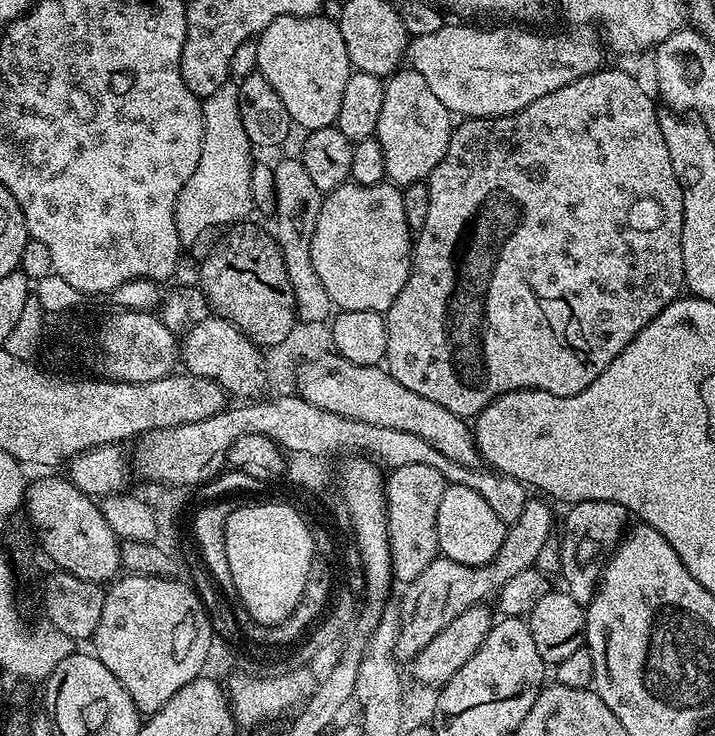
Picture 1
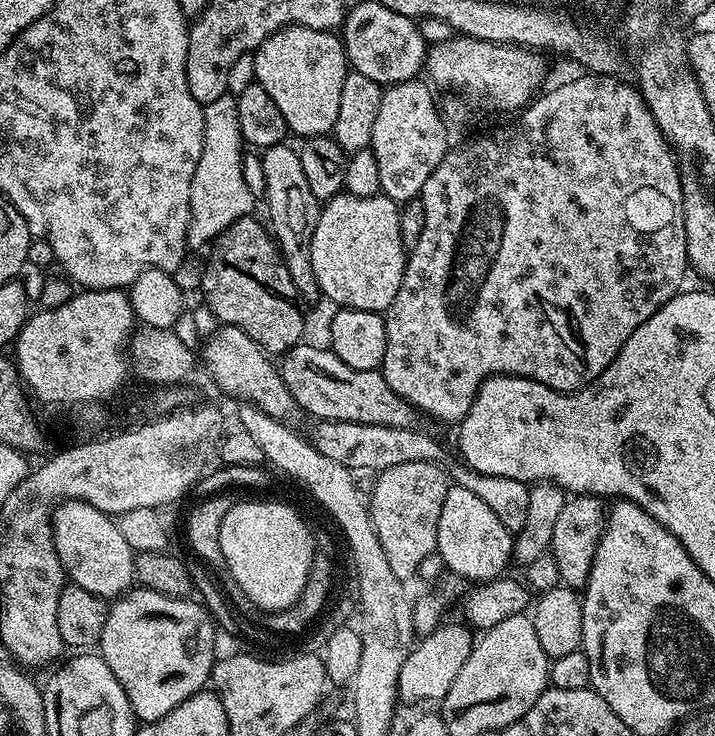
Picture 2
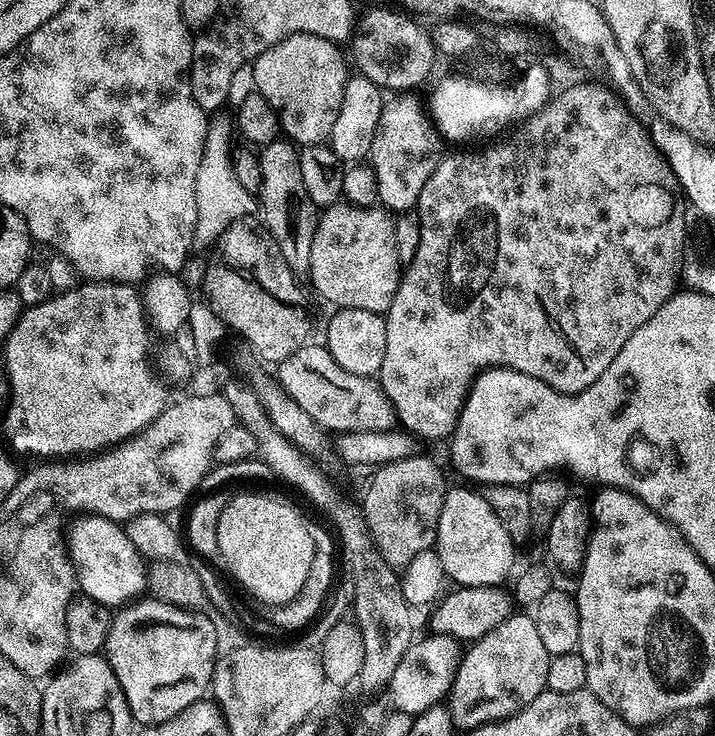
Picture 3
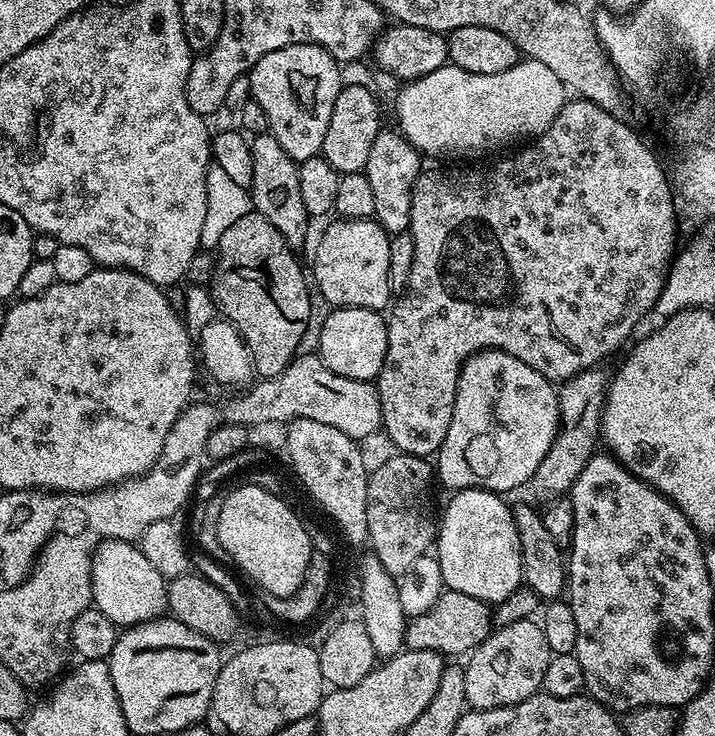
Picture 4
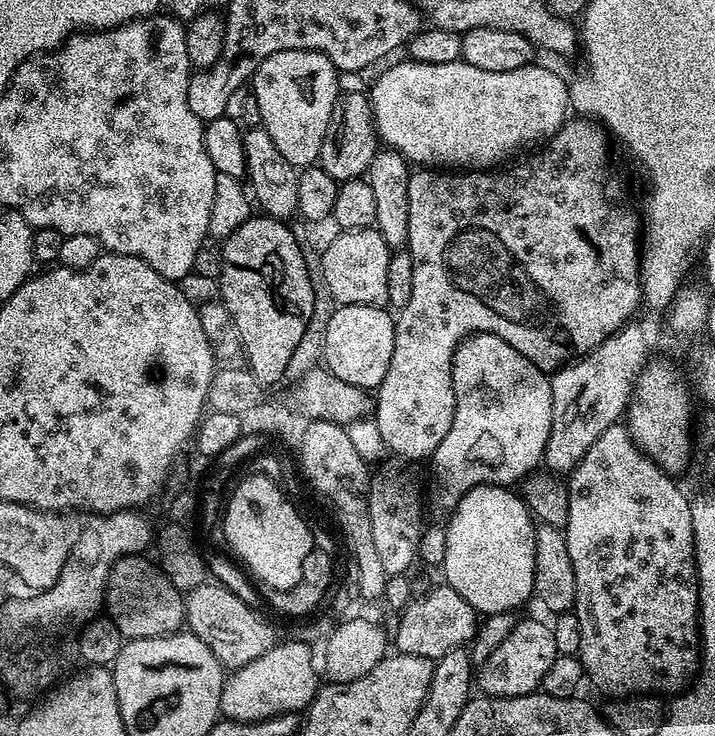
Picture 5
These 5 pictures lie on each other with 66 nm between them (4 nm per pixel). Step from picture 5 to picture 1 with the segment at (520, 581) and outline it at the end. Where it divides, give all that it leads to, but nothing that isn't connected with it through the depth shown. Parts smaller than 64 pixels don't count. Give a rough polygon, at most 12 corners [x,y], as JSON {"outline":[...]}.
{"outline":[[448,484],[438,546],[466,566],[502,550],[502,518],[470,486]]}

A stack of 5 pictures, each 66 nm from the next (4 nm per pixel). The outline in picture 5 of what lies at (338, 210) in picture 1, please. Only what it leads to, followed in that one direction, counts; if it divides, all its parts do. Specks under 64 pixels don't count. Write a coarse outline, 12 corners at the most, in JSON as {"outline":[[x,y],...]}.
{"outline":[[375,227],[322,248],[337,305],[388,304],[390,247]]}

